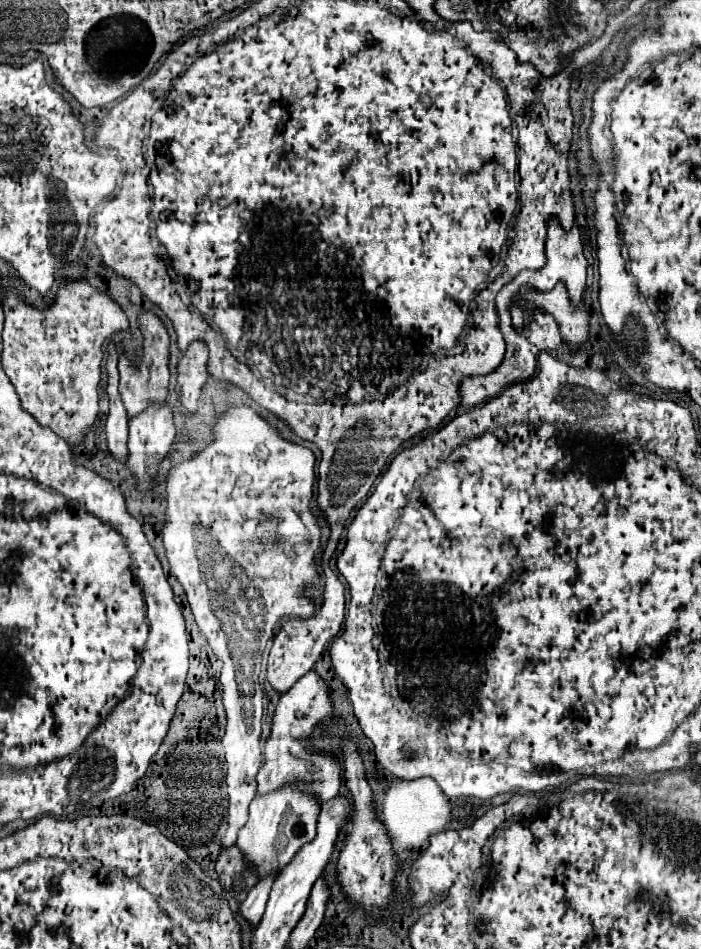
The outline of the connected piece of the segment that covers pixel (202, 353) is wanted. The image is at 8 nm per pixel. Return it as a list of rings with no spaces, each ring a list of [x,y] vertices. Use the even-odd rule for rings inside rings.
[[[193,340],[177,364],[177,392],[187,412],[195,412],[201,386],[207,380],[209,350],[203,340]]]

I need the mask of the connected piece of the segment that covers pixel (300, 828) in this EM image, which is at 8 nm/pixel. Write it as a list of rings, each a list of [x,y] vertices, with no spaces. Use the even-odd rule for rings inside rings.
[[[283,784],[267,794],[257,792],[249,804],[249,820],[237,834],[237,846],[243,850],[247,862],[255,866],[257,876],[279,872],[283,864],[291,862],[295,852],[315,838],[315,824],[319,816],[319,800],[315,794]]]

